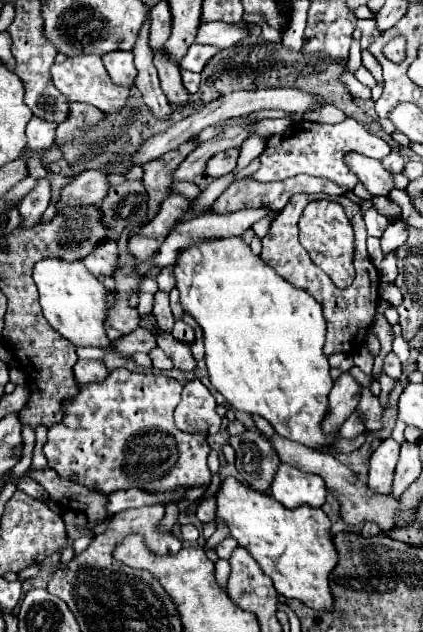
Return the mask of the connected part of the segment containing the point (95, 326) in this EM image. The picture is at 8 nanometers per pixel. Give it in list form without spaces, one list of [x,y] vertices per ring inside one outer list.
[[[45,257],[33,267],[33,281],[39,289],[43,315],[49,325],[57,329],[73,345],[91,345],[91,347],[109,347],[105,333],[105,293],[107,287],[97,281],[81,261],[65,261],[61,257]]]

